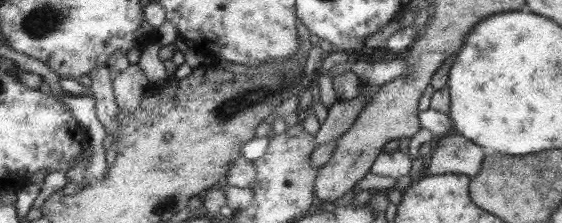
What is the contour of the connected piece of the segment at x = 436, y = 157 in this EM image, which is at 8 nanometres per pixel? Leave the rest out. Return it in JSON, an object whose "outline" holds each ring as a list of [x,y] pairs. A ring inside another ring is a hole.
{"outline":[[[454,132],[433,142],[428,174],[468,174],[476,176],[482,162],[482,150],[462,135]]]}

